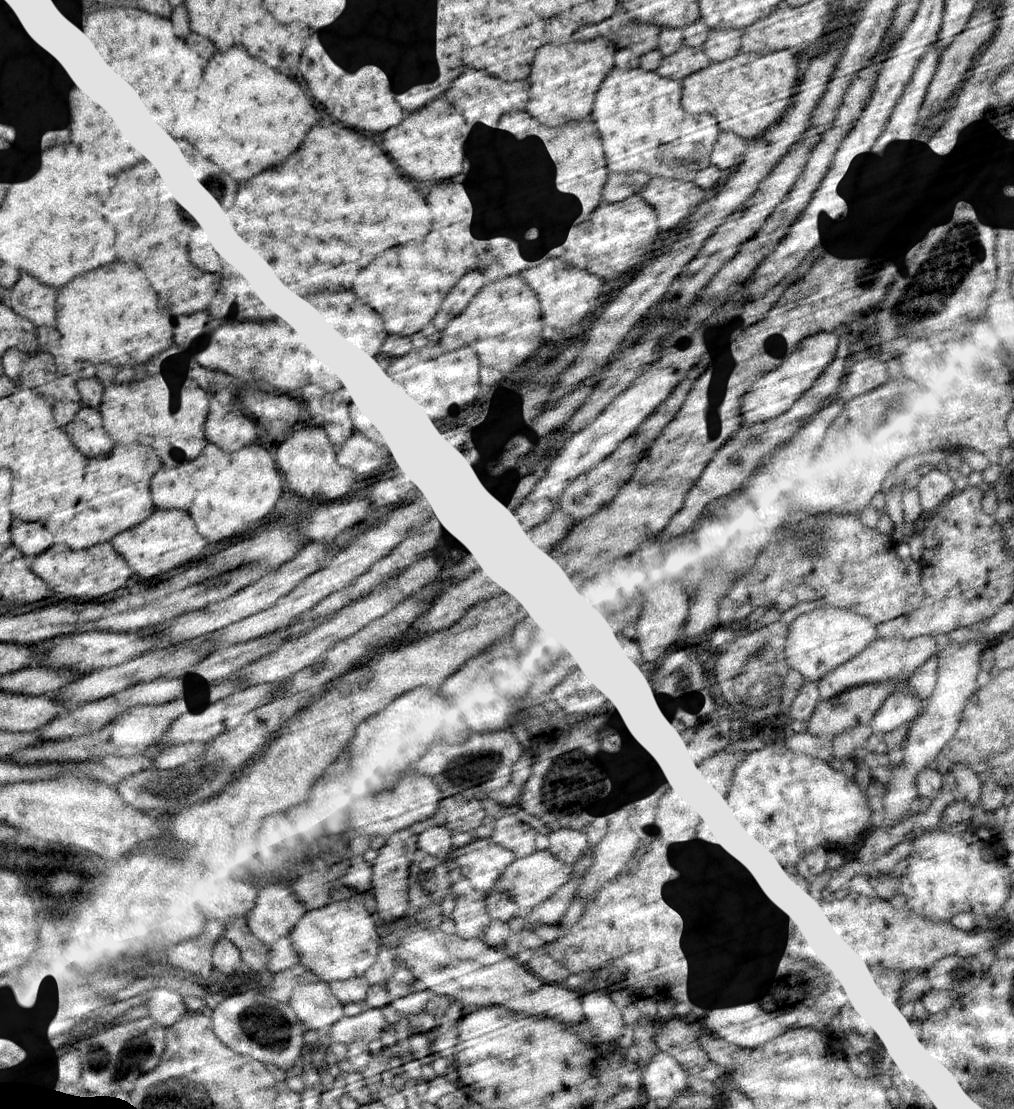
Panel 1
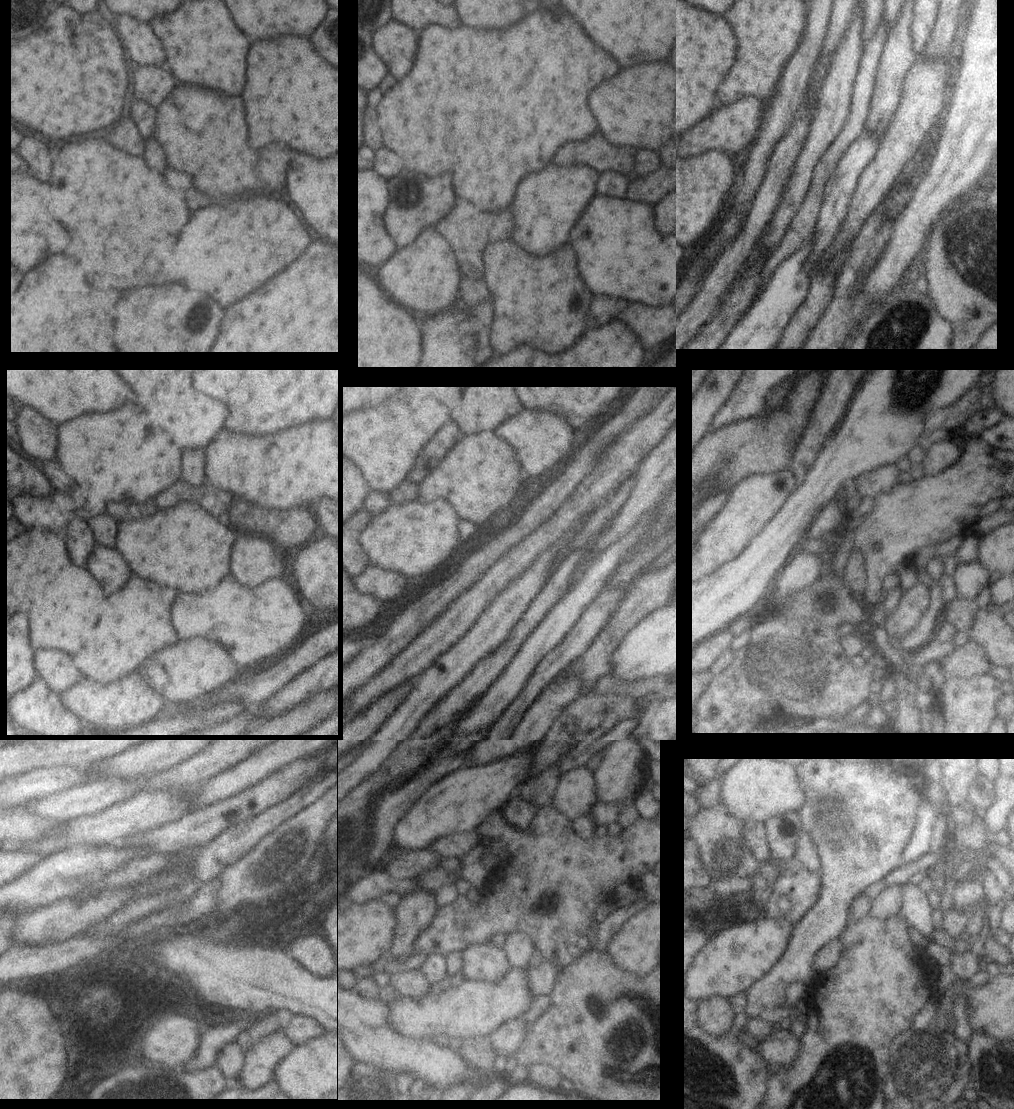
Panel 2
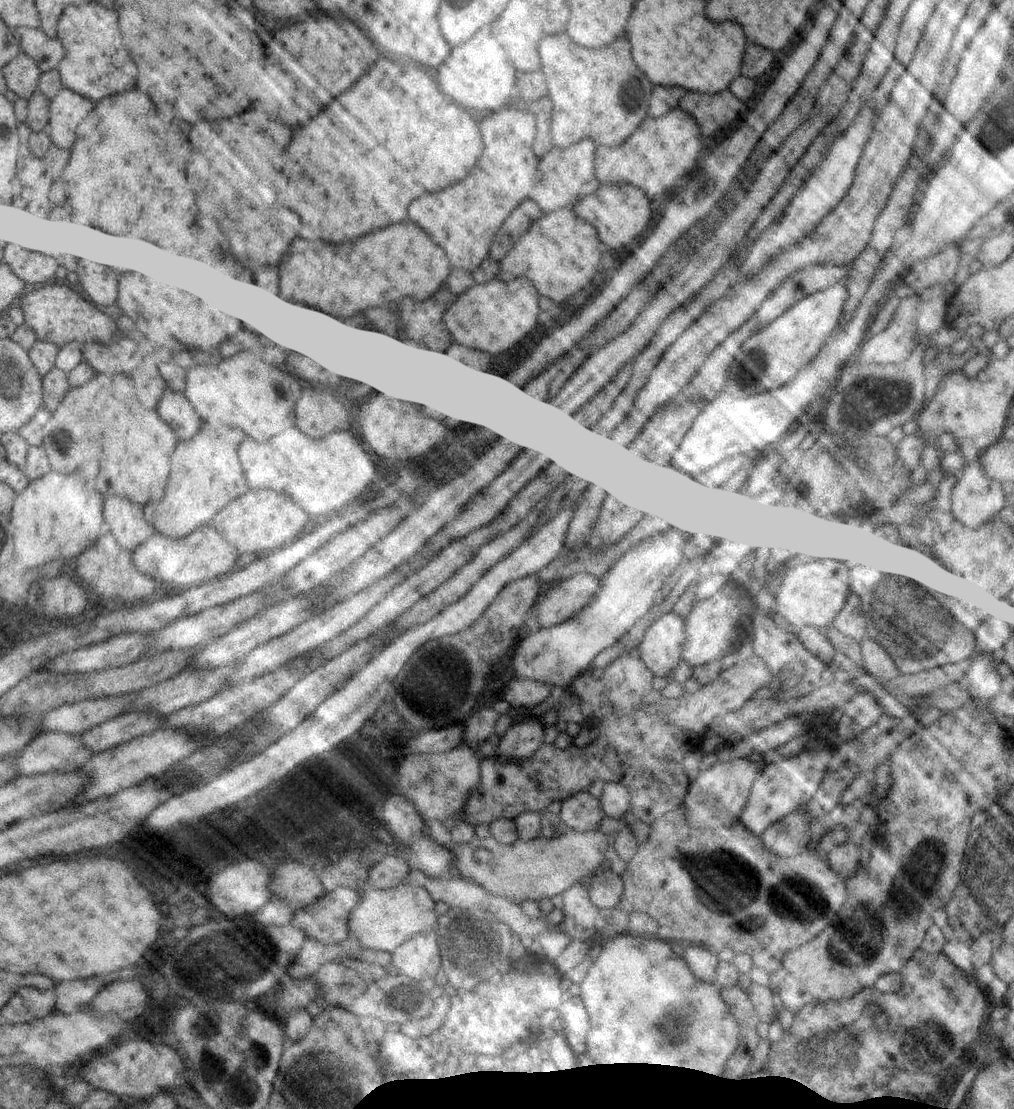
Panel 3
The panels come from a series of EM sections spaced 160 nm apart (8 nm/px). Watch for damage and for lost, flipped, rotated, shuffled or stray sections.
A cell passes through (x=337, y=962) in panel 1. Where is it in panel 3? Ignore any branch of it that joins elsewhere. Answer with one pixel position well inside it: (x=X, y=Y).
(x=385, y=920)

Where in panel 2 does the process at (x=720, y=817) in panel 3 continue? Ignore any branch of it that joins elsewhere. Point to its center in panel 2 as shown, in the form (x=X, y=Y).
(x=637, y=947)

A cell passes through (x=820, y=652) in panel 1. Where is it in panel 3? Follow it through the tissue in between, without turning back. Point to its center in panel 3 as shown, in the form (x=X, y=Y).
(x=811, y=593)

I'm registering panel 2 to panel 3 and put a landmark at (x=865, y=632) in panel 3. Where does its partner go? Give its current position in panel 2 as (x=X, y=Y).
(x=787, y=834)

